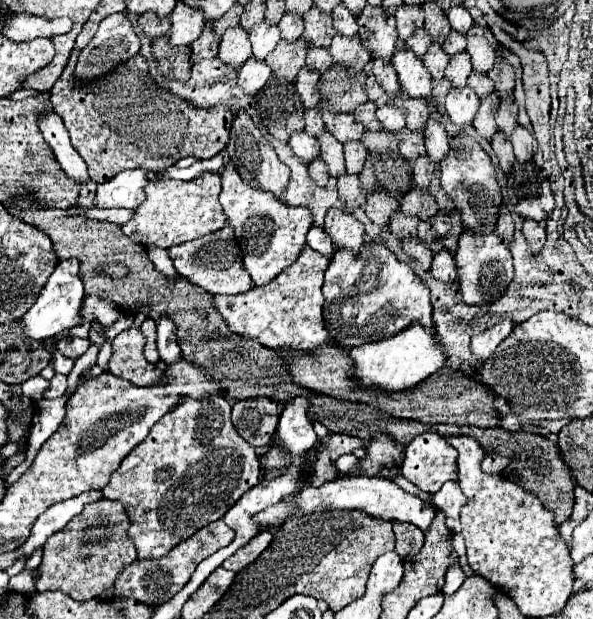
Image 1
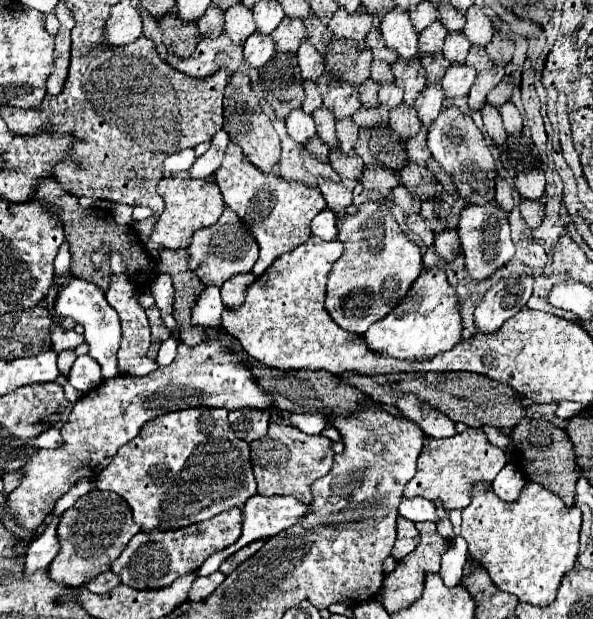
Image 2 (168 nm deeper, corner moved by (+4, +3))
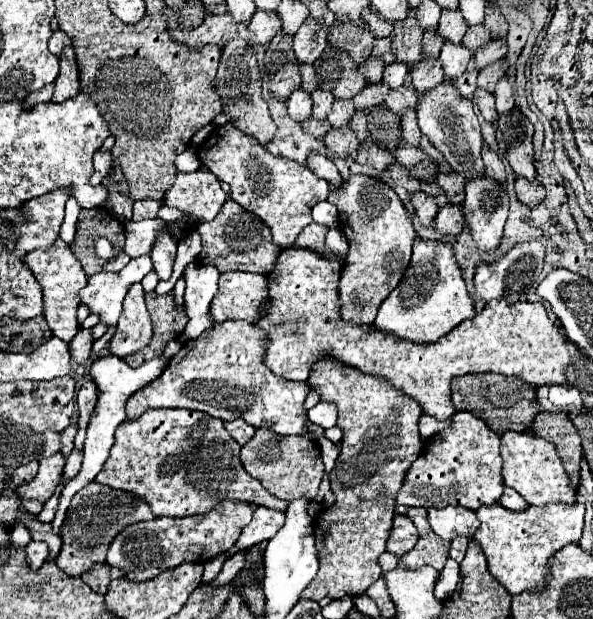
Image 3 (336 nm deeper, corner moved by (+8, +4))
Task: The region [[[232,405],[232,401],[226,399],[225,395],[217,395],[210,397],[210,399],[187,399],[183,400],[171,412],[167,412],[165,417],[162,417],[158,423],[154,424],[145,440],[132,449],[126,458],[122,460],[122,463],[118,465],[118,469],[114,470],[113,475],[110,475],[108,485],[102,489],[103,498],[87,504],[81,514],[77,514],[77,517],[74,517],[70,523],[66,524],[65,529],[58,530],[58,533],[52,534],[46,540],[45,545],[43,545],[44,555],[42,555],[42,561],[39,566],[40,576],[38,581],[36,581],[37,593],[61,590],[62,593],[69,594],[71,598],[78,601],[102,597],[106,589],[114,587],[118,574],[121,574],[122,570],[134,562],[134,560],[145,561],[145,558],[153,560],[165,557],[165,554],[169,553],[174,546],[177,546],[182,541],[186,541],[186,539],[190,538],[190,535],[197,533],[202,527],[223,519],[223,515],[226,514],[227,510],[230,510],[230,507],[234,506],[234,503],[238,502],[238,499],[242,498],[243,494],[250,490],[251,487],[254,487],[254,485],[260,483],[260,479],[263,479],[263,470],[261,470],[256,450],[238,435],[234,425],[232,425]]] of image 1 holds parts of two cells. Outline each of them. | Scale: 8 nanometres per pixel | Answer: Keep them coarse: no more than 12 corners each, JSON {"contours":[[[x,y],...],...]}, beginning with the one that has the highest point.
{"contours":[[[225,395],[183,400],[102,494],[137,561],[263,479]],[[103,497],[43,545],[37,593],[102,597],[137,560]]]}

